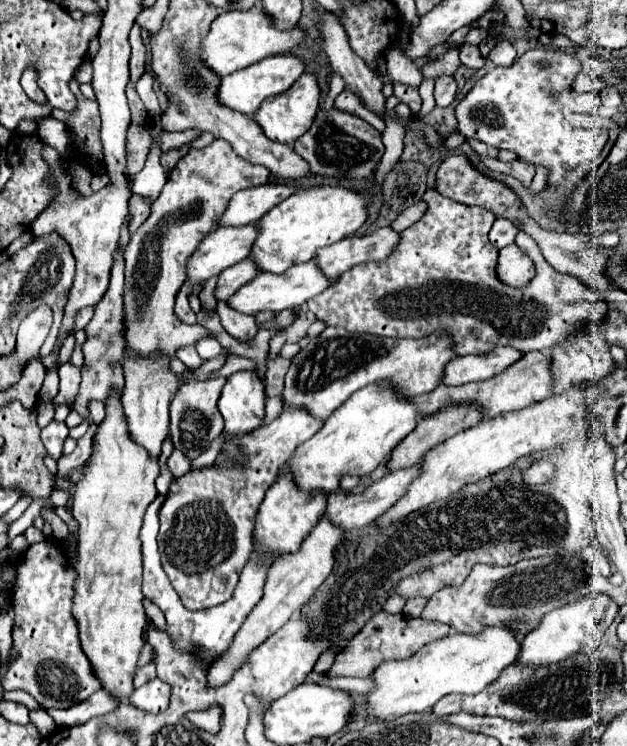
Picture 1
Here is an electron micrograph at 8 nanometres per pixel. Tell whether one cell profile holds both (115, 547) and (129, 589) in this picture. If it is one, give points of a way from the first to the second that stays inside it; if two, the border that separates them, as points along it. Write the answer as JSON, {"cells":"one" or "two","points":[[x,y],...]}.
{"cells":"one","points":[[126,576]]}

